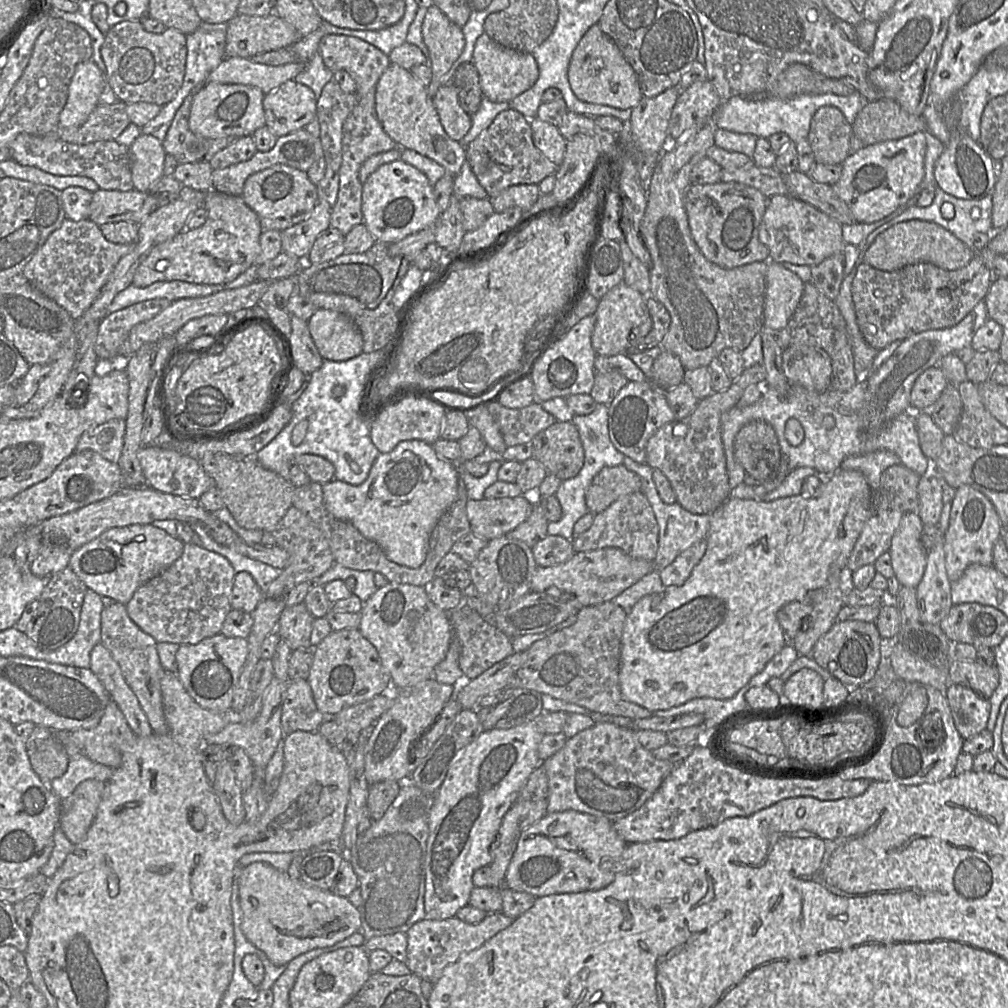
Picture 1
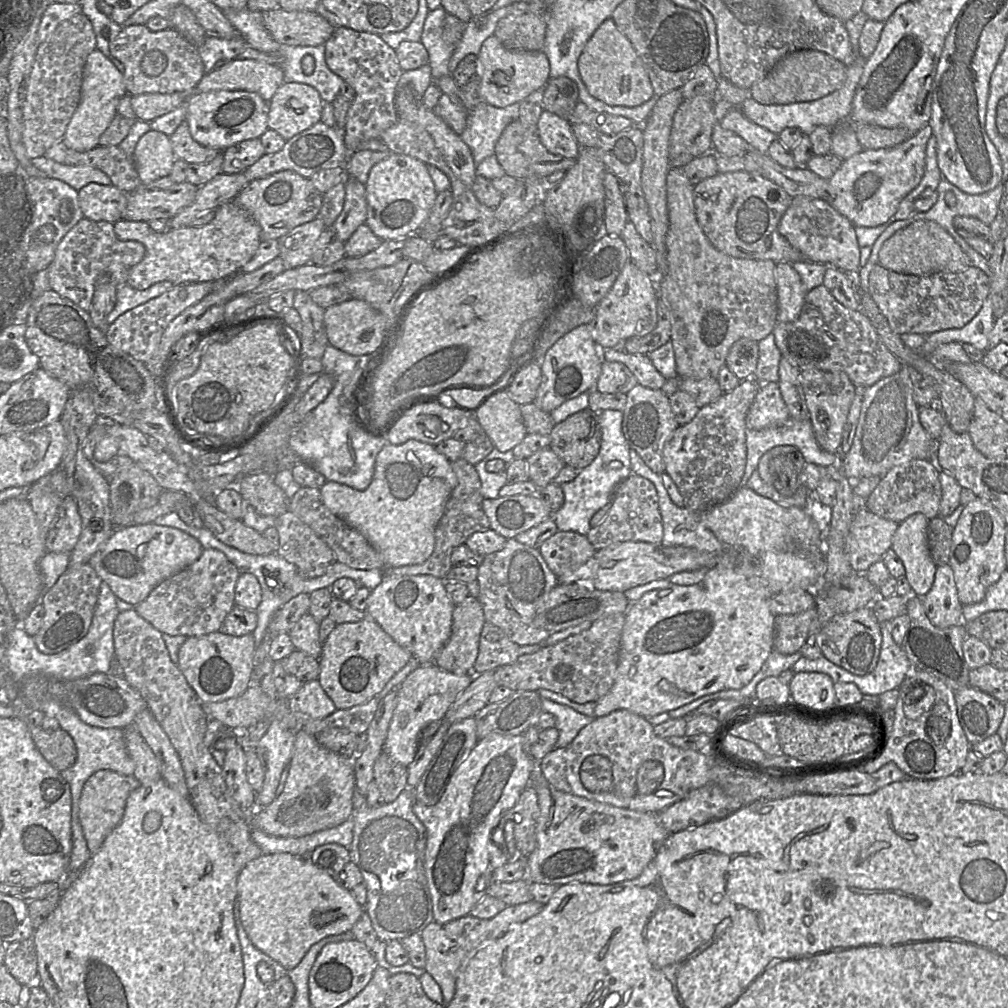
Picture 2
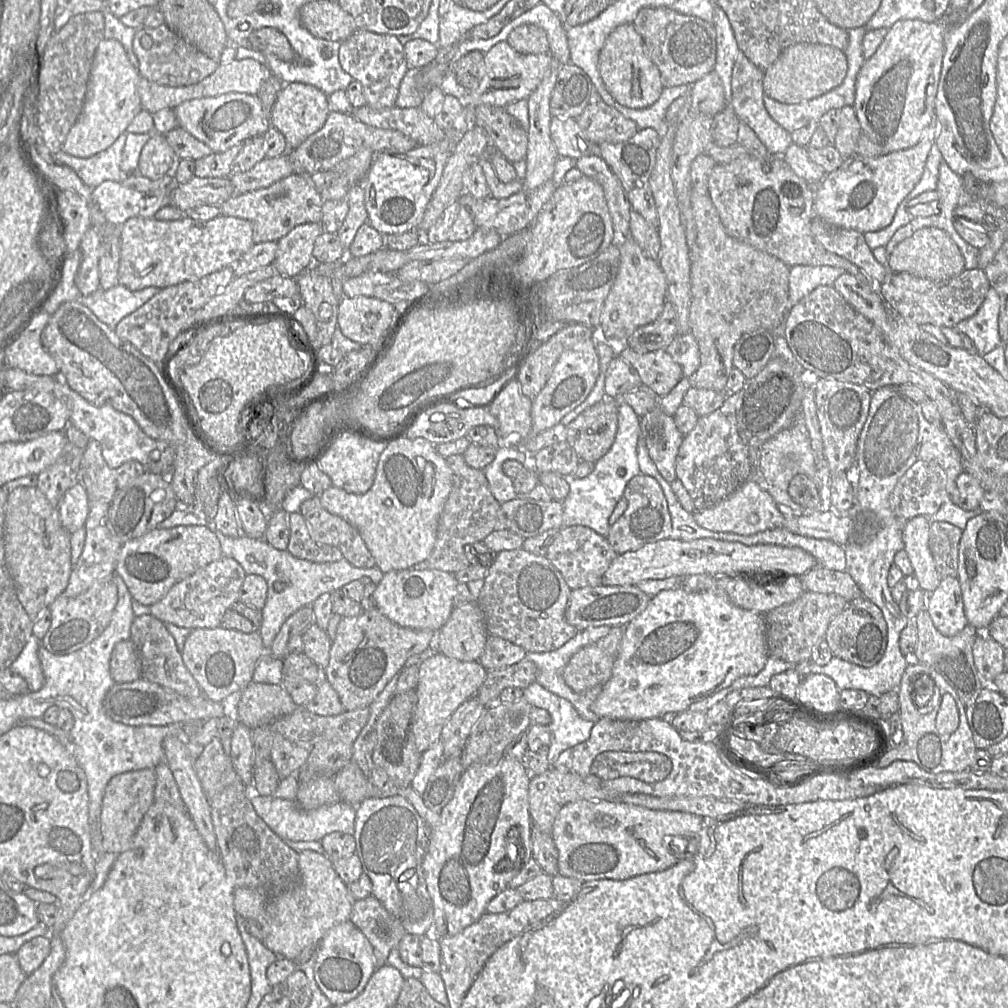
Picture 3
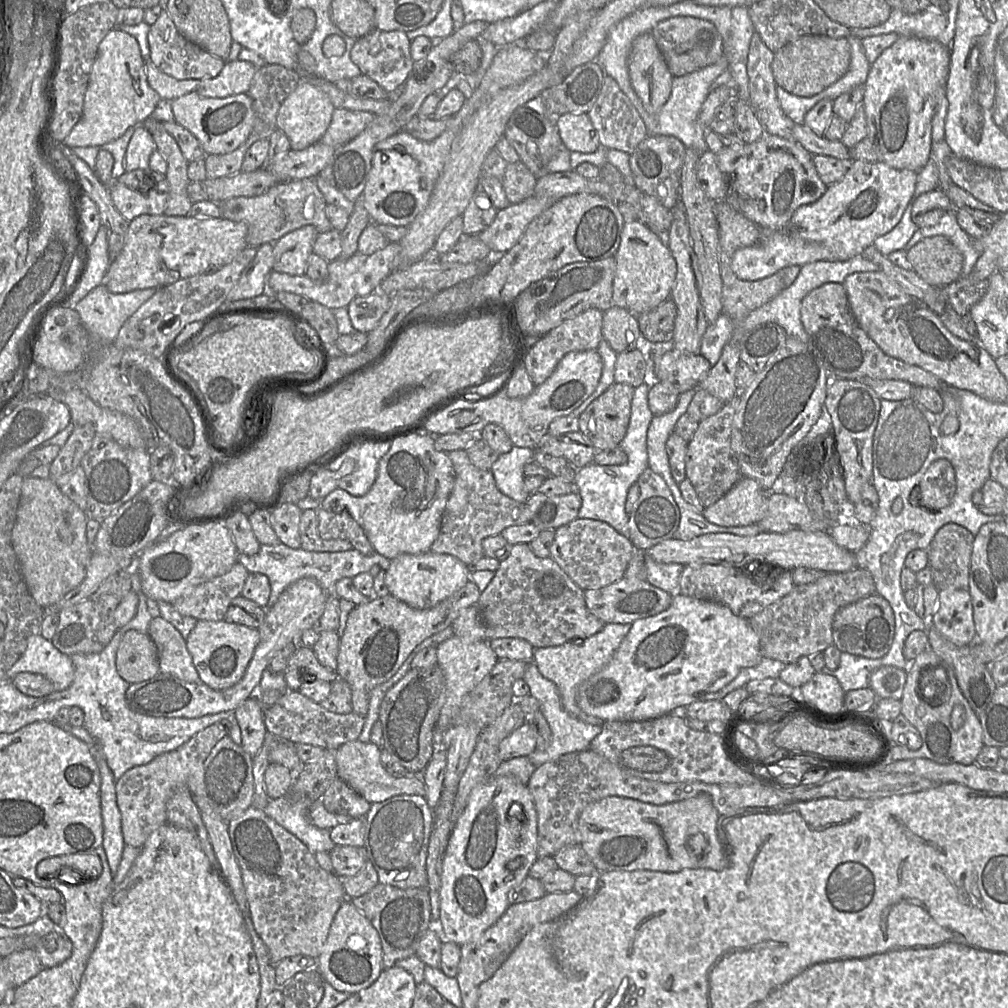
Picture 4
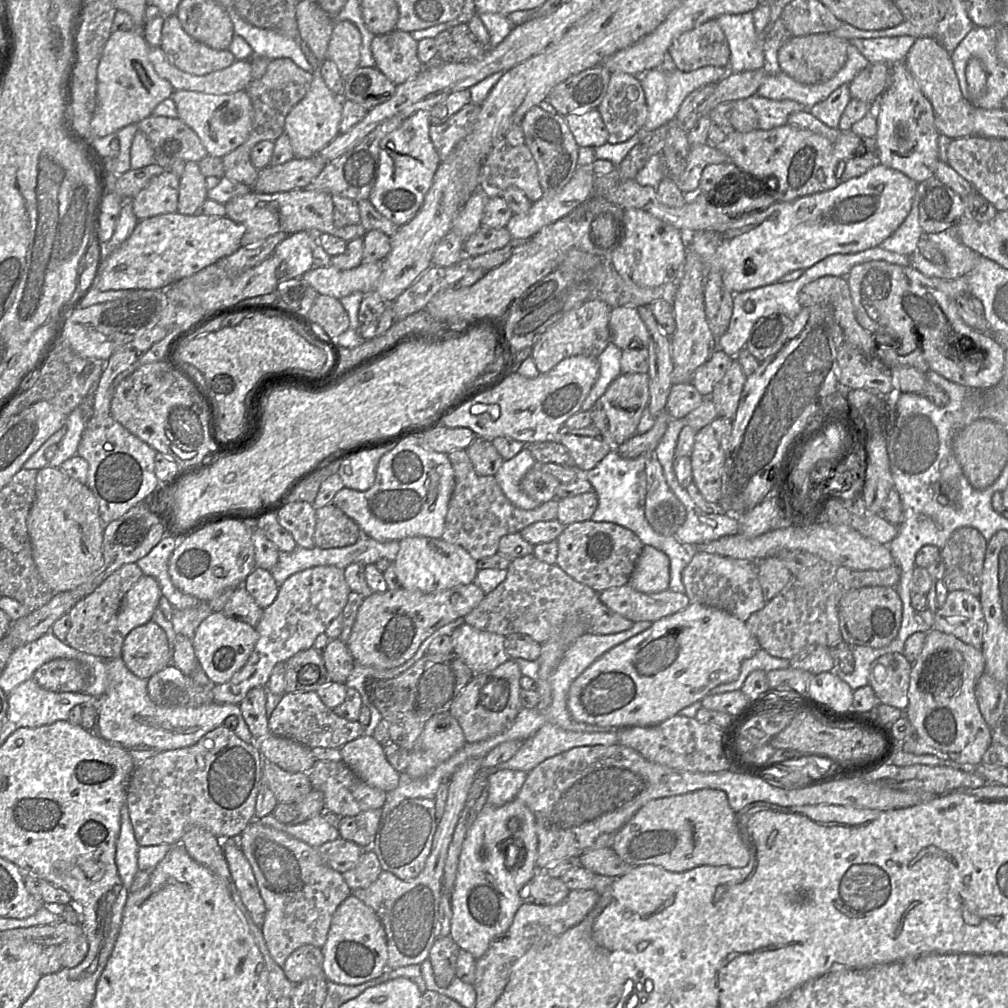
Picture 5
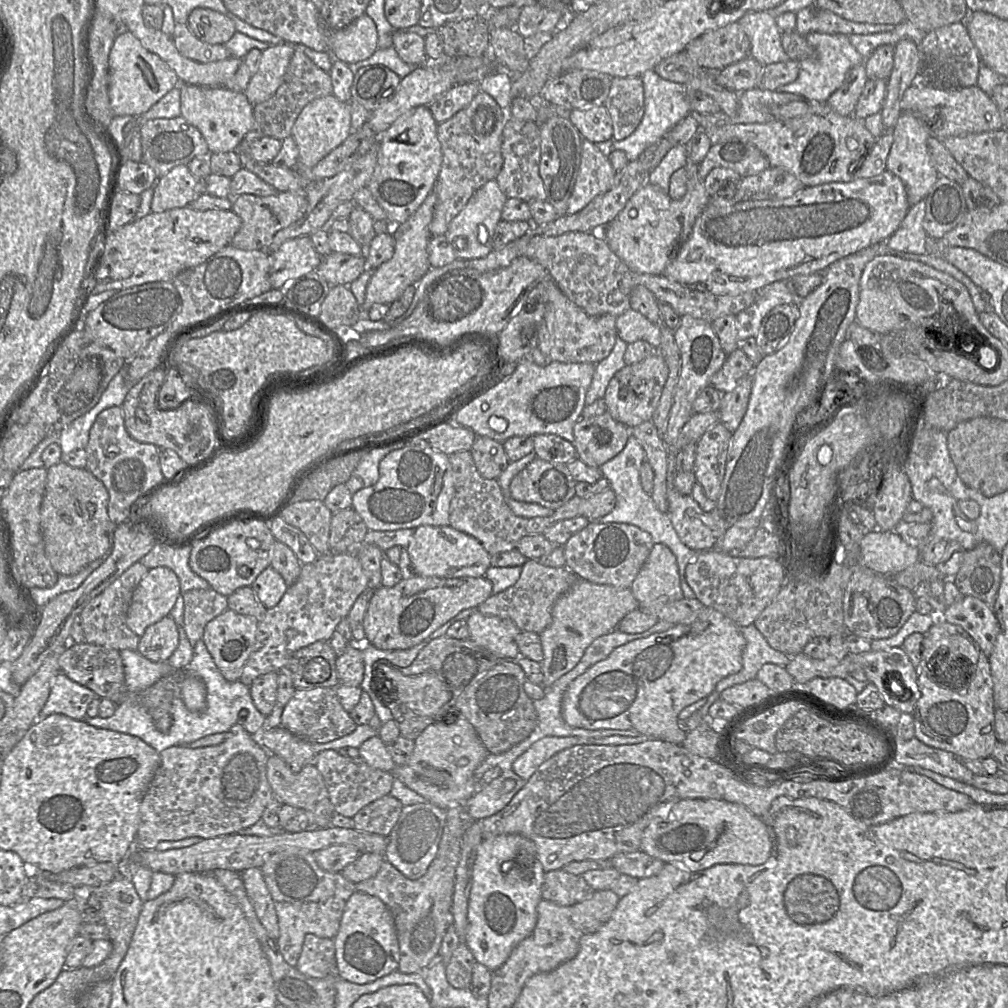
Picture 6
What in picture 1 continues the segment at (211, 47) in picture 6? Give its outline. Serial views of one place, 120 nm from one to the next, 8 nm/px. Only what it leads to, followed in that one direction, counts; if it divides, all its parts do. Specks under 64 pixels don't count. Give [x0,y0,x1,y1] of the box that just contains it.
[101,21,186,106]

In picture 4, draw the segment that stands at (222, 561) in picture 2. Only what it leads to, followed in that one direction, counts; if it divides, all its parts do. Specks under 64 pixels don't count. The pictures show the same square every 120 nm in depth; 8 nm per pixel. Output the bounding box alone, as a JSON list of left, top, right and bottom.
[172,562,249,620]

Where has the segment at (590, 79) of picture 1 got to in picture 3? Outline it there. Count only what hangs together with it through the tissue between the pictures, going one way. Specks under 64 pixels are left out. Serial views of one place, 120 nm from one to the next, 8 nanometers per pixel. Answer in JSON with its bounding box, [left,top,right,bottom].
[598,24,664,108]

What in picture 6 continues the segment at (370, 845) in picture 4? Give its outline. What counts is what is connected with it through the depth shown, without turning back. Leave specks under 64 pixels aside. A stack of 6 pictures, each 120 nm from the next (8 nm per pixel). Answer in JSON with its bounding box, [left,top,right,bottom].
[384,802,446,879]

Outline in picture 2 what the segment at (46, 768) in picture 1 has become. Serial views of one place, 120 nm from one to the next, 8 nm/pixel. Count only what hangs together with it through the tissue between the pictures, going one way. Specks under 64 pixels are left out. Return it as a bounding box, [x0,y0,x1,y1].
[31,726,76,772]

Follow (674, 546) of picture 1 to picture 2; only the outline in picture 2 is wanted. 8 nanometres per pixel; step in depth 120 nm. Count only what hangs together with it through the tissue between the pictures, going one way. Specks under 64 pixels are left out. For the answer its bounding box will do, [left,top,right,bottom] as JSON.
[629,448,727,552]

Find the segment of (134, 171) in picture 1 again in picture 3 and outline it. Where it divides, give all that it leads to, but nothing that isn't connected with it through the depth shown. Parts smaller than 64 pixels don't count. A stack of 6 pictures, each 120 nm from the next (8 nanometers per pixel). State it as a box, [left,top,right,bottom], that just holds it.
[137,132,178,180]

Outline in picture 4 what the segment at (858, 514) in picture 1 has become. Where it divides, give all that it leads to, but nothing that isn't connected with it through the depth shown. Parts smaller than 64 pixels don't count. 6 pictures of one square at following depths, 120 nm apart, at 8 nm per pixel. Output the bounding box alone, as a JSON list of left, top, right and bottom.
[577,478,768,722]

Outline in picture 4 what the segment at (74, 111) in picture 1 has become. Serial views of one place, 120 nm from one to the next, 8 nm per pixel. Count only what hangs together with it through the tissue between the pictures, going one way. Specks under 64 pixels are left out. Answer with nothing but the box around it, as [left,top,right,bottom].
[63,28,160,148]

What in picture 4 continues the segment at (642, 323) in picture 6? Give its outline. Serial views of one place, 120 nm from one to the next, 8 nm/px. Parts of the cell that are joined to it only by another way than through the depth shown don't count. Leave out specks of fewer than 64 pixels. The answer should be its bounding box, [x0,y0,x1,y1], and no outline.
[602,305,645,354]

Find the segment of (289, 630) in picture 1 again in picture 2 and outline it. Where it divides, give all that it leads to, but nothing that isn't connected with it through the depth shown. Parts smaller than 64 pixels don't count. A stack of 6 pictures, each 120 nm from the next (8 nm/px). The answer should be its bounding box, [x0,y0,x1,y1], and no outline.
[288,614,323,659]

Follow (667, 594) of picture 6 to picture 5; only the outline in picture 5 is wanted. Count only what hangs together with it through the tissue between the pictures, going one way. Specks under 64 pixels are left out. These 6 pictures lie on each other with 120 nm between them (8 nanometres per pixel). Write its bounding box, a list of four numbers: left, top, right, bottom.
[628,546,669,594]

